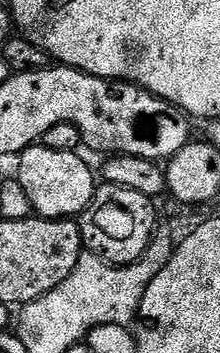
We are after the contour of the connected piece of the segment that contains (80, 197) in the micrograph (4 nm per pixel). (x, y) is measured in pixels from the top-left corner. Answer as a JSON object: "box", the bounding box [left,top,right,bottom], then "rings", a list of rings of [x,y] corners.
{"box":[17,145,97,219],"rings":[[[42,145],[27,148],[18,156],[17,178],[25,185],[31,210],[41,219],[75,219],[93,201],[97,186],[97,175],[82,159],[82,154],[73,151],[58,151]]]}

